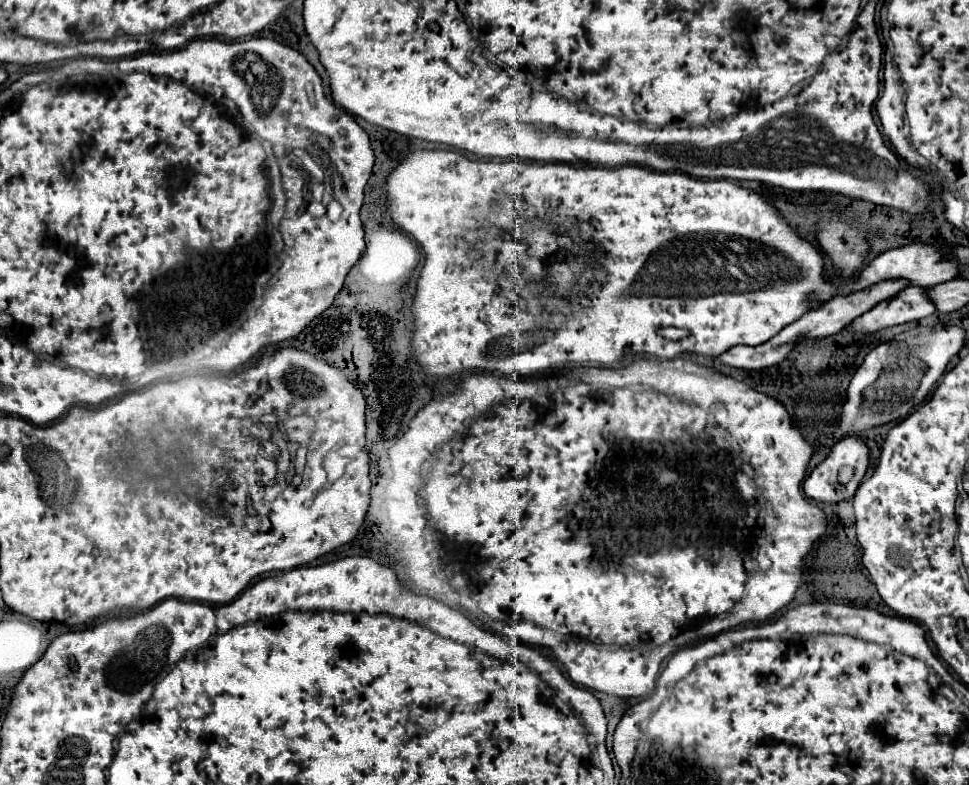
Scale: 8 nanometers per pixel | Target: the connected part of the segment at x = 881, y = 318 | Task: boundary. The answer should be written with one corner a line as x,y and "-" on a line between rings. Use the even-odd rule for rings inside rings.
905,287
897,295
885,299
883,303
877,303
875,309
869,309
861,317
857,317
851,325
847,325
853,333
877,333
885,327
919,321
921,317
933,315
935,307
927,303
925,289
917,287

